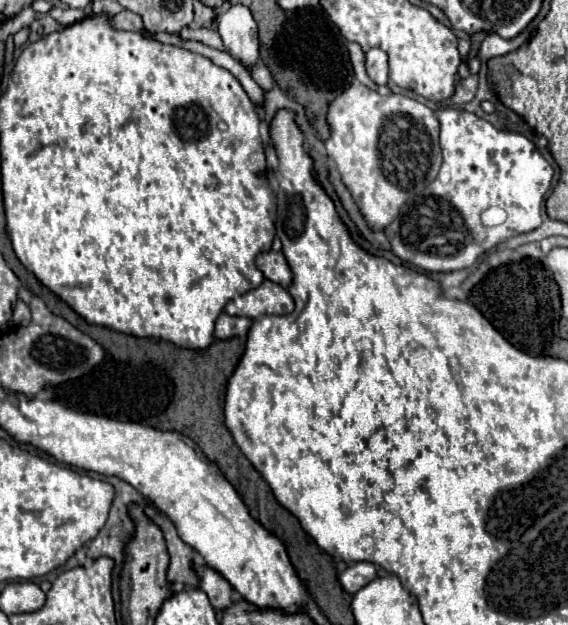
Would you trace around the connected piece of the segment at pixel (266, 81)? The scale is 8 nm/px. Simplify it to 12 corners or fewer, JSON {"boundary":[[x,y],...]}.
{"boundary":[[264,64],[252,68],[250,76],[262,90],[272,90],[274,80]]}

